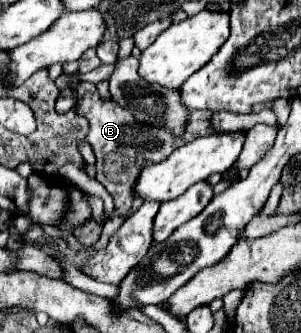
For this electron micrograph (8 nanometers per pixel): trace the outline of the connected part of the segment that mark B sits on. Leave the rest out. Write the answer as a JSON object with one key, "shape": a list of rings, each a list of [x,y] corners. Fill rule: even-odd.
{"shape":[[[80,83],[76,87],[76,95],[78,95],[80,113],[86,115],[90,121],[90,133],[86,139],[92,145],[94,155],[96,155],[96,167],[98,167],[96,179],[112,195],[118,215],[126,215],[132,209],[134,187],[136,187],[136,181],[144,167],[164,161],[176,147],[188,143],[200,135],[214,133],[214,129],[208,125],[208,117],[212,115],[208,111],[192,111],[188,117],[184,135],[174,137],[166,129],[156,129],[156,127],[134,121],[134,117],[128,111],[120,109],[120,105],[116,105],[114,101],[102,101],[94,83]]]}

